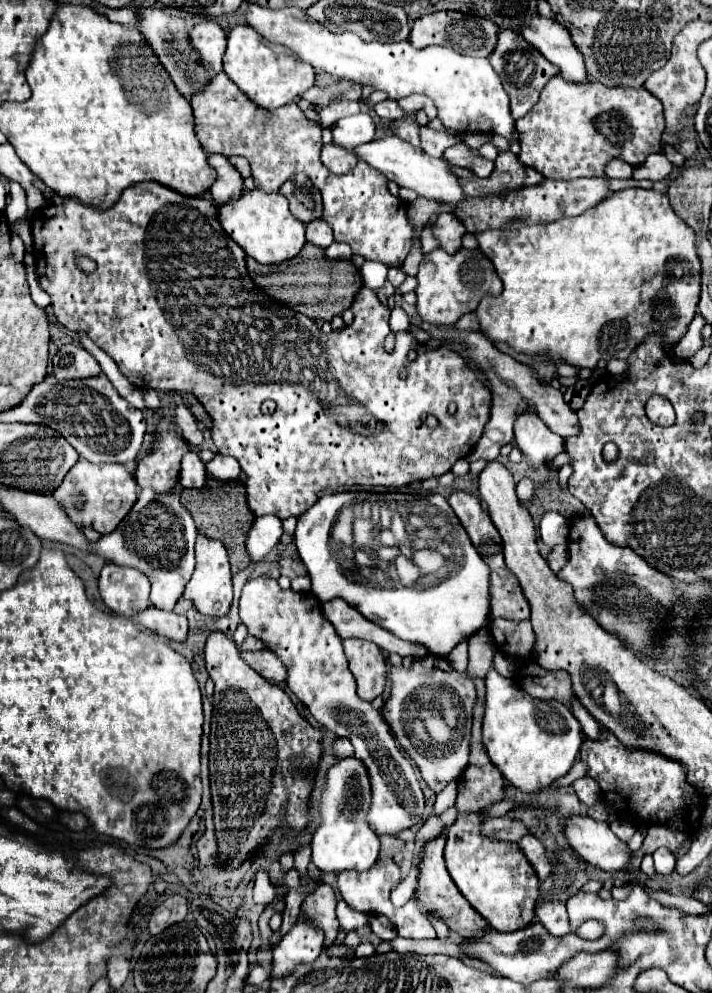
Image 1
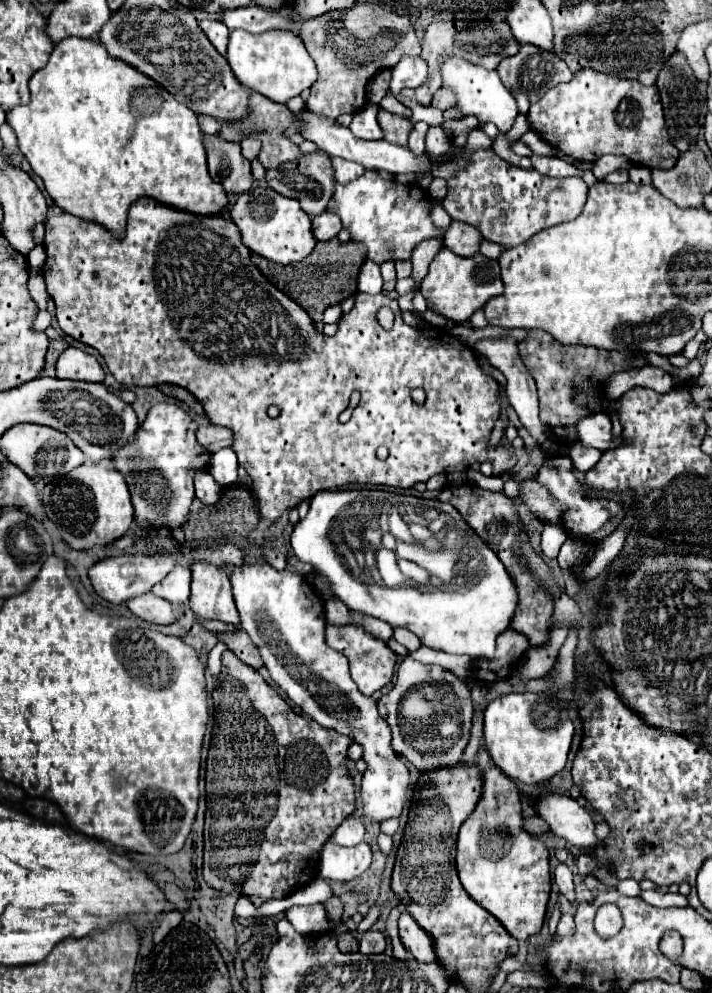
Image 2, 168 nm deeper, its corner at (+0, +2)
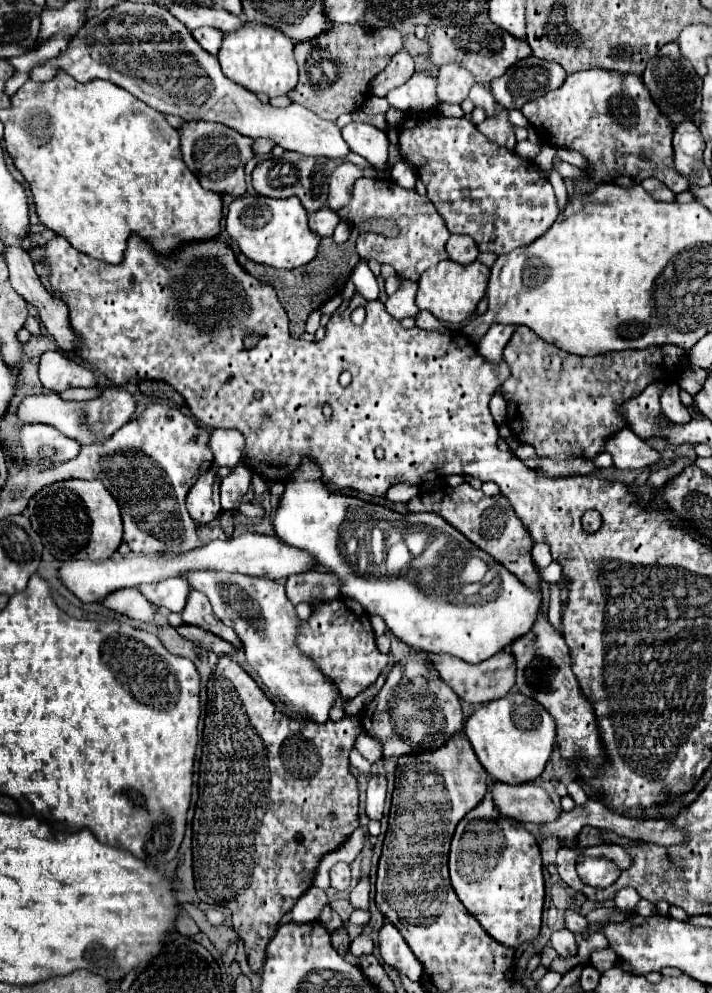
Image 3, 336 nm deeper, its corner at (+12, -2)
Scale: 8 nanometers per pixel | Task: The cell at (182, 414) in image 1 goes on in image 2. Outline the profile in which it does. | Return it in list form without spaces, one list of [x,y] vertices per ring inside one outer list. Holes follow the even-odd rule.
[[[208,425],[208,427],[198,427],[196,431],[196,439],[198,443],[208,449],[210,453],[220,451],[224,447],[230,447],[232,443],[232,433],[226,427],[218,427],[218,425]]]

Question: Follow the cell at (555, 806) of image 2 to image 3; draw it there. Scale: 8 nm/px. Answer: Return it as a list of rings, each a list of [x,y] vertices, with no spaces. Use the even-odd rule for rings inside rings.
[[[490,781],[488,789],[498,811],[520,823],[554,823],[560,817],[560,811],[548,793],[534,783],[506,785]]]

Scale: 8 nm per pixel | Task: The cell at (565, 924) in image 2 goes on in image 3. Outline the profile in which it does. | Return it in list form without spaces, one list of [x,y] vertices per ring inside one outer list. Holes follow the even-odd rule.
[[[568,929],[556,931],[556,933],[552,935],[550,943],[552,943],[552,947],[556,949],[556,953],[558,953],[560,957],[572,957],[572,955],[578,953],[578,943],[576,943],[576,939],[574,939],[574,933],[568,931]]]

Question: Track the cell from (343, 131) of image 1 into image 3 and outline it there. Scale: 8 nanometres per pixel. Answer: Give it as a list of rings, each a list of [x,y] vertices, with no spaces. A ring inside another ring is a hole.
[[[348,123],[342,129],[342,137],[346,139],[346,145],[352,153],[358,153],[364,157],[372,169],[376,169],[380,175],[388,169],[388,137],[386,131],[376,129],[366,123]]]

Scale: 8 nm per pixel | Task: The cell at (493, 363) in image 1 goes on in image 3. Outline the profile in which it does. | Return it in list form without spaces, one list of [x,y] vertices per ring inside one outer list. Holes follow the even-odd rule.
[[[624,427],[606,441],[606,451],[612,453],[618,469],[644,469],[660,463],[662,457],[644,439],[640,439],[630,427]]]

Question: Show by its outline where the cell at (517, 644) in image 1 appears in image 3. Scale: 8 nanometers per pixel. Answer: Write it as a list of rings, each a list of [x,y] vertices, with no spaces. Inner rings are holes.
[[[506,649],[496,653],[494,657],[478,663],[478,665],[470,665],[466,661],[454,659],[450,655],[430,655],[430,661],[434,663],[434,667],[440,671],[440,677],[456,691],[456,695],[460,695],[460,699],[464,699],[466,703],[486,703],[492,699],[500,699],[504,695],[510,693],[510,689],[516,683],[516,663],[514,663],[514,655]]]

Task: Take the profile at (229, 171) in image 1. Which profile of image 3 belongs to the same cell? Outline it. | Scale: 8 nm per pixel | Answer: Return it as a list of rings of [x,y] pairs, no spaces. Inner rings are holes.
[[[184,121],[180,127],[180,147],[184,155],[186,167],[198,177],[200,185],[204,189],[242,197],[246,193],[246,181],[244,181],[244,167],[254,157],[254,139],[240,135],[238,131],[210,123],[210,121]]]

